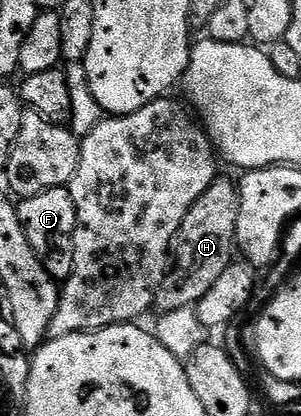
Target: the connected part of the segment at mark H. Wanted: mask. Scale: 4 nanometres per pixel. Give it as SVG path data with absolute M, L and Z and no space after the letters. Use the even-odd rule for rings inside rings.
M218 177L191 205L183 217L181 232L171 248L171 266L157 290L155 307L161 313L181 313L192 308L219 281L223 269L235 259L235 236L239 221L239 193L234 180Z

